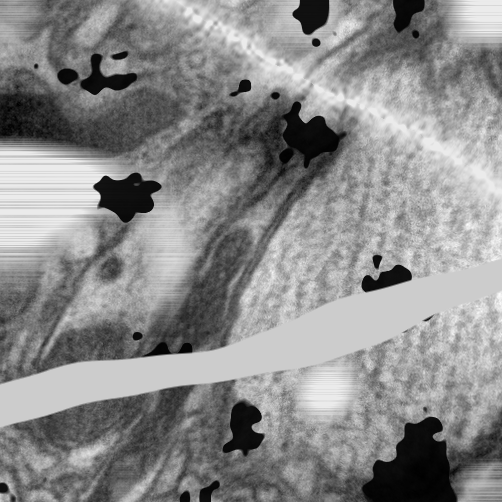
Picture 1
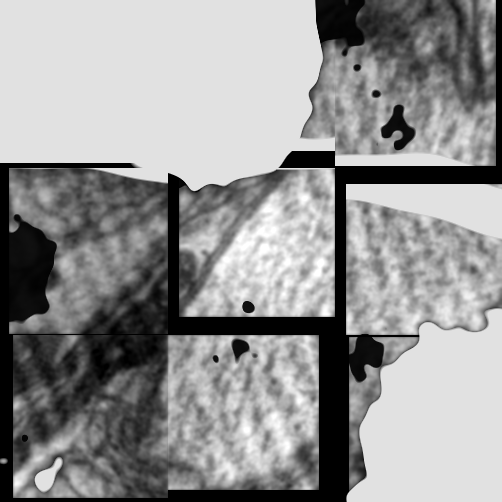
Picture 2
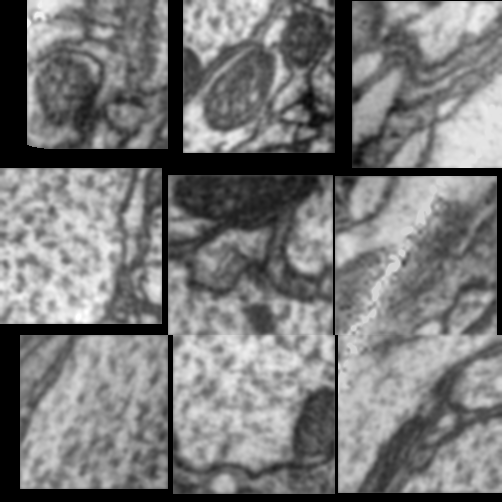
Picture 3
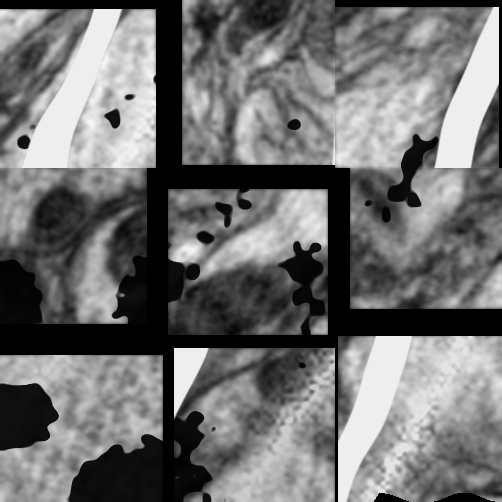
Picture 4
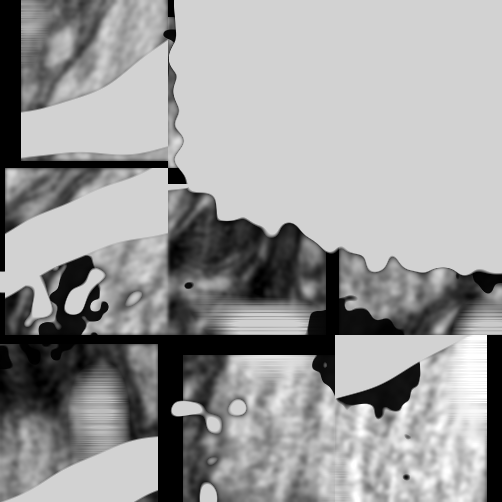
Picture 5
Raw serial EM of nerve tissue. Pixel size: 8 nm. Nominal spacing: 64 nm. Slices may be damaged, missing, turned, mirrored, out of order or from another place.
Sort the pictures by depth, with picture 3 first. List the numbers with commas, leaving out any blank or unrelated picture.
3, 4, 5, 1, 2

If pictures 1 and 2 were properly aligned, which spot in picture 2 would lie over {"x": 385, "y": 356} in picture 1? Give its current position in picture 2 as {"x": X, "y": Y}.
{"x": 278, "y": 350}

